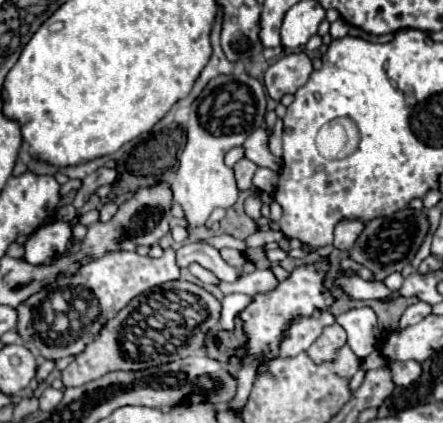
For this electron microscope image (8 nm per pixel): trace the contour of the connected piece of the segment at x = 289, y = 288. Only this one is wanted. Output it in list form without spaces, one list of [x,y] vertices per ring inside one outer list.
[[[325,261],[315,263],[315,265],[297,267],[295,271],[291,271],[291,277],[287,281],[279,283],[279,287],[275,291],[255,295],[255,301],[241,313],[241,319],[245,323],[243,329],[245,329],[245,333],[249,337],[249,341],[245,345],[247,357],[245,359],[231,359],[227,363],[227,369],[231,373],[237,373],[243,363],[251,361],[259,353],[265,353],[267,361],[273,359],[277,355],[277,351],[279,351],[279,335],[281,335],[281,331],[291,323],[291,319],[297,313],[299,315],[311,315],[315,309],[325,309],[327,305],[333,303],[333,299],[323,289],[323,277],[325,277],[327,269],[329,269],[329,265]]]

